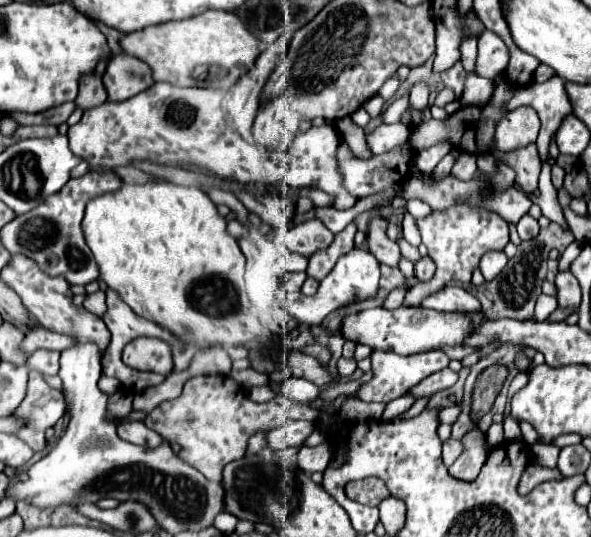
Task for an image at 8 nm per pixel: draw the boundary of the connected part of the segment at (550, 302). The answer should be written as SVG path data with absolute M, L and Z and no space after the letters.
M541 293L541 296L537 298L535 305L535 320L539 320L539 322L547 320L549 314L555 312L557 306L559 306L559 304L557 304L557 300L555 300L553 296Z

